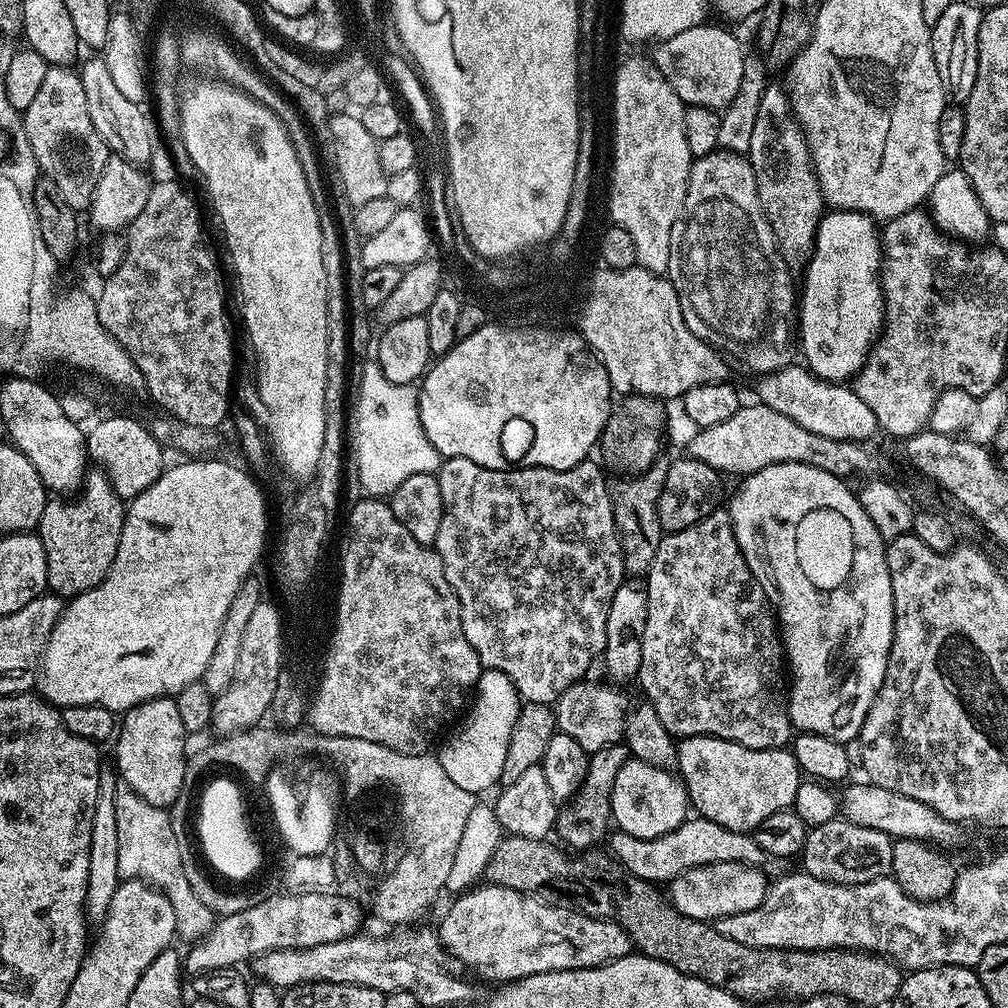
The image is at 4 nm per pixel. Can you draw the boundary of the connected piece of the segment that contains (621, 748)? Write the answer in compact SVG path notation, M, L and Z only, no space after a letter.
M616 743L604 747L589 755L586 778L582 786L568 803L565 803L558 811L554 827L557 841L567 849L581 852L595 847L610 828L611 800L613 784L618 776L618 770L630 758L630 753L623 743Z

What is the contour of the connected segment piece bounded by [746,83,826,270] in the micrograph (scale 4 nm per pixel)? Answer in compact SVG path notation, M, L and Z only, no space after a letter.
M772 83L765 87L762 102L758 102L758 118L754 122L746 159L754 170L754 178L758 182L758 202L762 202L762 210L770 222L782 258L789 268L803 269L812 256L816 231L826 205L816 172L812 169L812 155L804 132L792 113L787 87L780 85L779 88Z

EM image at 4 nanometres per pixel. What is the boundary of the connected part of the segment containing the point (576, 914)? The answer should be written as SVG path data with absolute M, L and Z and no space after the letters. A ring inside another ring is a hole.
M485 883L484 888L480 887L463 891L453 899L456 901L449 906L448 913L440 920L438 935L444 943L444 949L454 958L461 960L465 969L473 973L481 972L488 980L496 980L492 982L521 980L523 976L550 970L593 968L599 964L609 964L611 960L627 956L633 951L634 945L630 937L612 920L587 916L572 906L559 908L556 904L539 900L539 895L510 890L506 886Z

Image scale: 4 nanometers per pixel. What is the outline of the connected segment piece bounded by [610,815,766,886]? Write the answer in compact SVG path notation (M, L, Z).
M697 815L681 822L670 834L658 838L634 838L634 834L613 831L611 855L622 865L629 876L637 876L657 886L673 880L678 874L694 866L706 866L714 862L736 862L738 864L763 865L766 857L762 846L758 846L755 835L747 832L726 830L718 822L710 822L705 816Z

